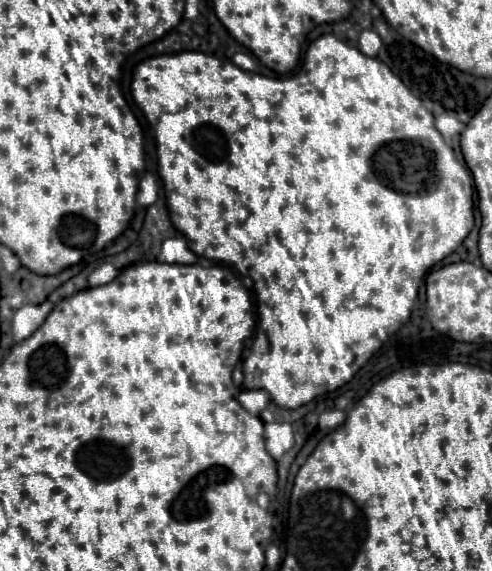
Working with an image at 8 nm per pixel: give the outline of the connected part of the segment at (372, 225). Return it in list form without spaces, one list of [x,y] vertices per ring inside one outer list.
[[[333,35],[315,39],[305,53],[301,71],[290,77],[270,78],[249,73],[235,63],[219,61],[213,55],[183,51],[173,57],[159,55],[143,61],[135,69],[131,89],[135,101],[155,129],[159,175],[167,195],[170,220],[185,235],[197,257],[229,269],[241,285],[245,285],[249,297],[258,300],[258,310],[262,310],[258,311],[259,329],[251,355],[243,361],[243,385],[245,389],[265,389],[283,409],[299,409],[317,395],[337,391],[349,383],[385,341],[409,321],[423,277],[451,255],[473,229],[475,211],[471,173],[457,161],[453,149],[443,141],[435,127],[435,117],[385,63],[365,57],[357,47],[351,47]]]

